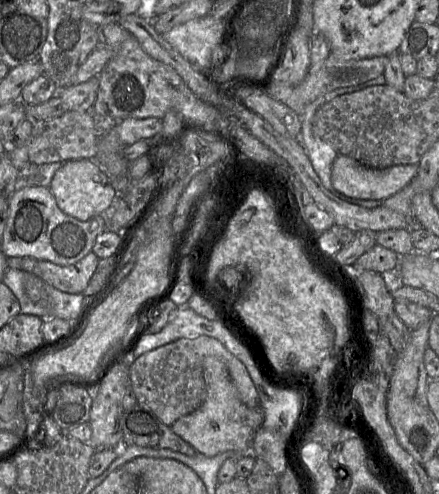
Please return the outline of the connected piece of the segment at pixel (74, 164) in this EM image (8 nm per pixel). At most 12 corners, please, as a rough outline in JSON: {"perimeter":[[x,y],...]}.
{"perimeter":[[95,160],[66,161],[49,189],[67,215],[88,221],[117,191]]}

